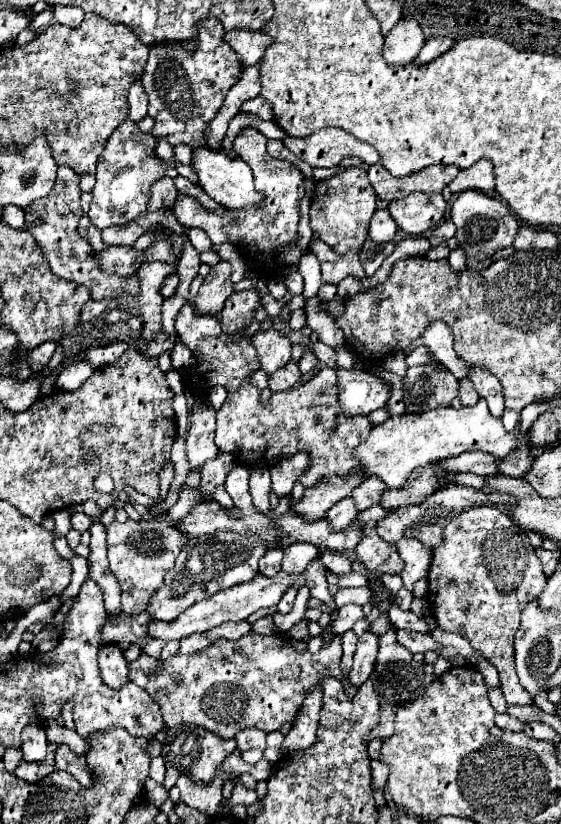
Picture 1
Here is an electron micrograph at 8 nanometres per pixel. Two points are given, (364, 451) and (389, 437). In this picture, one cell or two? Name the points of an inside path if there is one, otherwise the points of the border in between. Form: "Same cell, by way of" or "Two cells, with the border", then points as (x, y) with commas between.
Same cell, by way of (376, 446)

